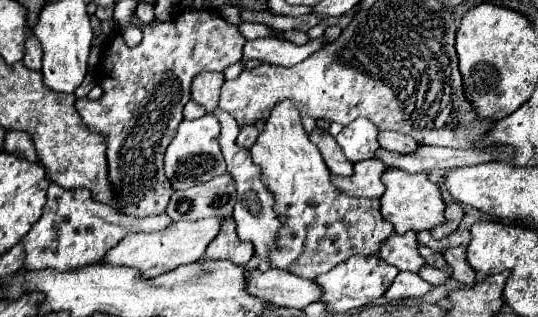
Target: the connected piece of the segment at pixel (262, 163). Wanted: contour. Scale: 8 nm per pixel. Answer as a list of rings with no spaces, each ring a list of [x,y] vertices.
[[[289,100],[273,108],[265,130],[251,148],[251,156],[261,168],[261,180],[275,200],[273,210],[283,222],[277,248],[269,254],[273,268],[283,268],[299,278],[317,278],[355,254],[377,254],[379,244],[395,232],[393,224],[383,220],[377,198],[347,196],[331,184],[331,172],[303,130],[295,104]]]

